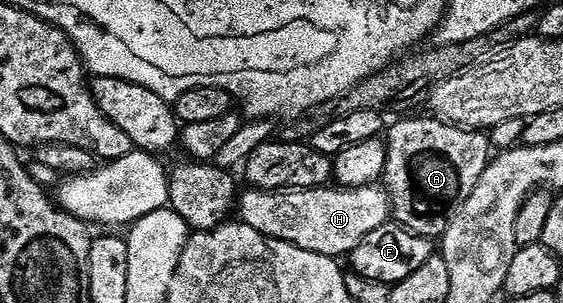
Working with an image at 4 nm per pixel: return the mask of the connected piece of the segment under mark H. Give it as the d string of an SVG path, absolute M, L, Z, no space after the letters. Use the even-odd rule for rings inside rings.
M328 185L325 187L314 187L313 189L297 189L296 191L260 191L258 189L247 189L247 192L240 194L237 199L237 211L242 222L247 223L253 229L257 229L262 235L267 235L271 239L280 239L286 243L297 245L301 249L309 249L309 253L321 253L325 257L338 260L339 255L343 257L350 256L353 249L357 249L357 245L361 245L361 241L365 241L365 237L369 237L369 233L373 233L373 229L381 229L381 225L385 225L392 218L391 214L391 198L388 197L386 190L382 186L372 185L362 187L361 189L349 189L338 185Z

